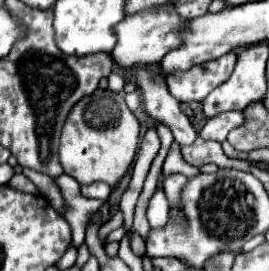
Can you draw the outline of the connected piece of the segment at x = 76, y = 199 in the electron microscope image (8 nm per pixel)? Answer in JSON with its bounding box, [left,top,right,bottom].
[55,175,105,245]

